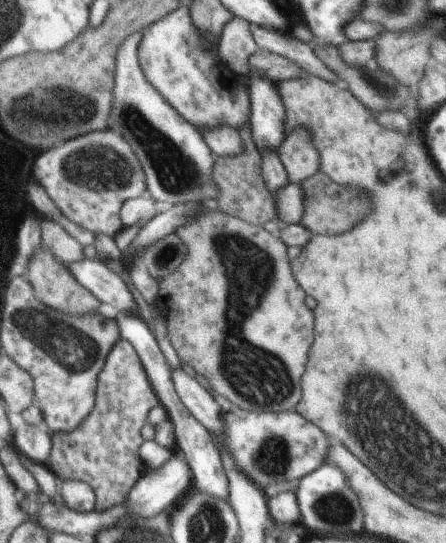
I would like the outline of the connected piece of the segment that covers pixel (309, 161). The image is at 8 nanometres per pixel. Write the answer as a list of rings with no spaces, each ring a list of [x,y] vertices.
[[[305,128],[291,130],[278,148],[278,155],[293,183],[301,183],[320,171],[319,150]]]

